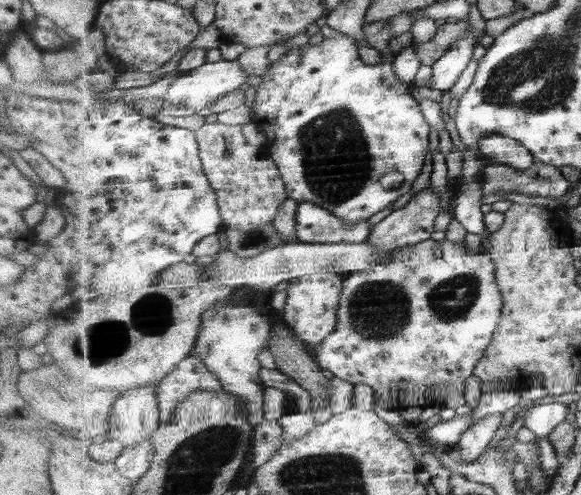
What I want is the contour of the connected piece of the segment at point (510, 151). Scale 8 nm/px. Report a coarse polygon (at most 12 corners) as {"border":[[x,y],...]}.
{"border":[[501,134],[479,144],[491,162],[529,170],[533,154],[517,140]]}

